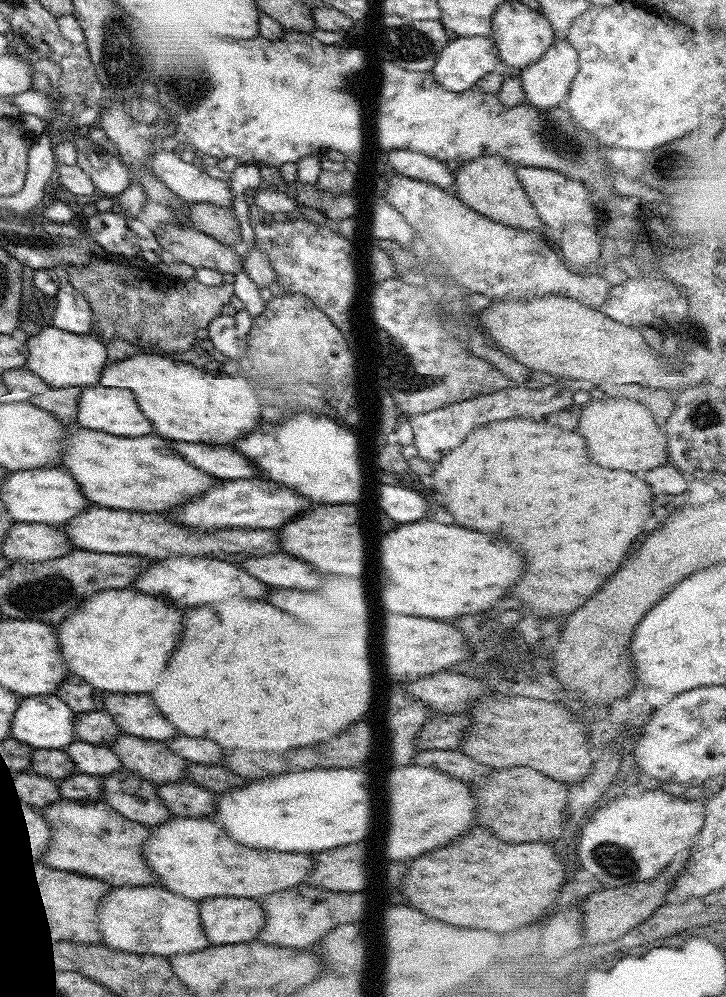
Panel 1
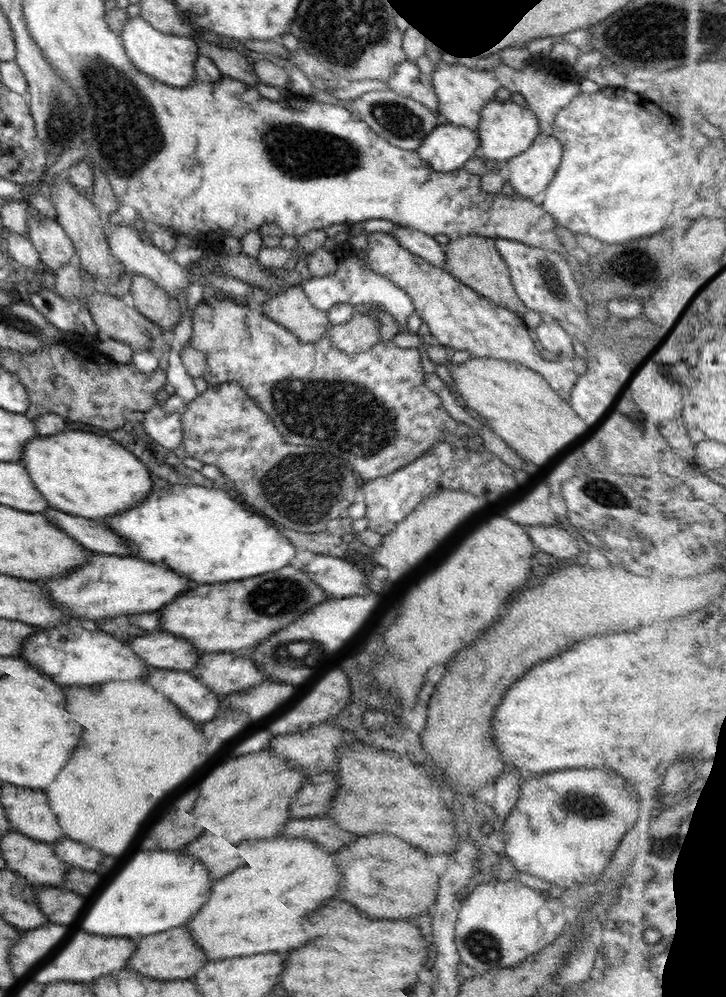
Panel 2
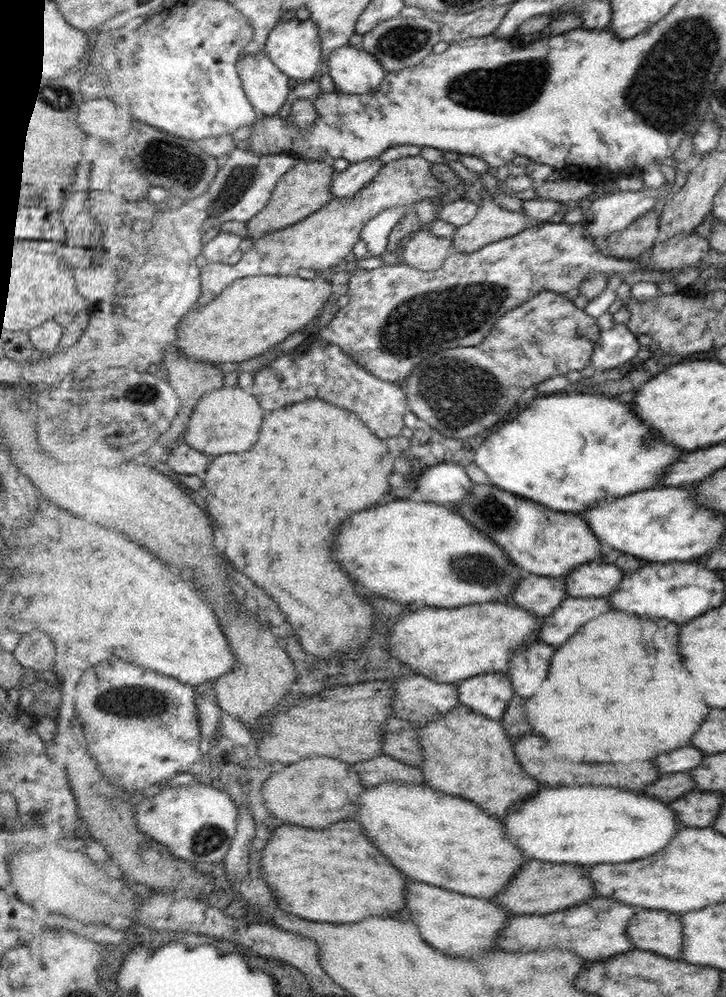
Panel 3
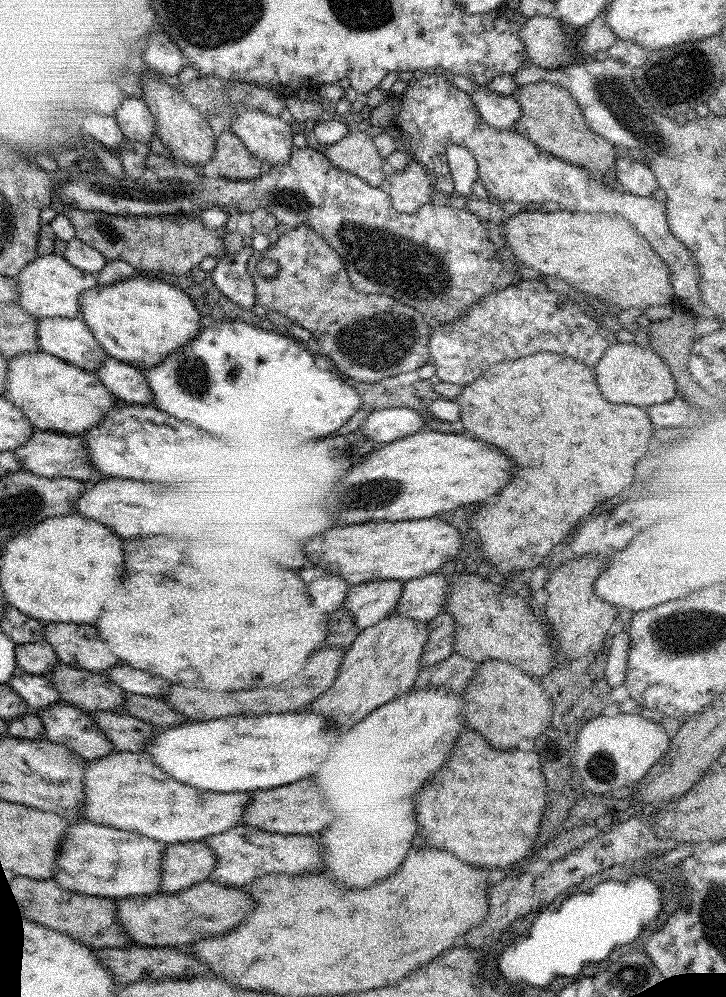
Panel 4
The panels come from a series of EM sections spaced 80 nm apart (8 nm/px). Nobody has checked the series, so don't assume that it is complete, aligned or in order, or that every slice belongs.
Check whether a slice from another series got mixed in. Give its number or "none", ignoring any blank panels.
none

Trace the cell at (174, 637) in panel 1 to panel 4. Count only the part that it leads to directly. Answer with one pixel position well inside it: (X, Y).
(60, 569)

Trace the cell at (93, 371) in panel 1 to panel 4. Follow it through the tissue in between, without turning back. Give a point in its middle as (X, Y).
(50, 289)

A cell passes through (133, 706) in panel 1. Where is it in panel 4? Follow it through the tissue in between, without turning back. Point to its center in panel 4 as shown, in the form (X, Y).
(76, 645)

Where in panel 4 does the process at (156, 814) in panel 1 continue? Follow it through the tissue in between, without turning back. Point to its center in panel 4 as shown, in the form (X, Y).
(71, 727)

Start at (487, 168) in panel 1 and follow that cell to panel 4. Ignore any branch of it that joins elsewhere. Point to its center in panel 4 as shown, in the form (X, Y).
(550, 117)

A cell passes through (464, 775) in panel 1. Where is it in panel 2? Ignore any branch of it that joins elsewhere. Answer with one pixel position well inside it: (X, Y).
(324, 831)

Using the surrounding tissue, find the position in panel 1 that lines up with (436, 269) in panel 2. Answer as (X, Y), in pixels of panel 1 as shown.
(450, 202)

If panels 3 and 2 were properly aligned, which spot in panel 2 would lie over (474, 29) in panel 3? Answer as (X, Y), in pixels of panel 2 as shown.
(329, 92)

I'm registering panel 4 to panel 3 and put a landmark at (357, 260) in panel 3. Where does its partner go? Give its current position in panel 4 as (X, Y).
(482, 197)

